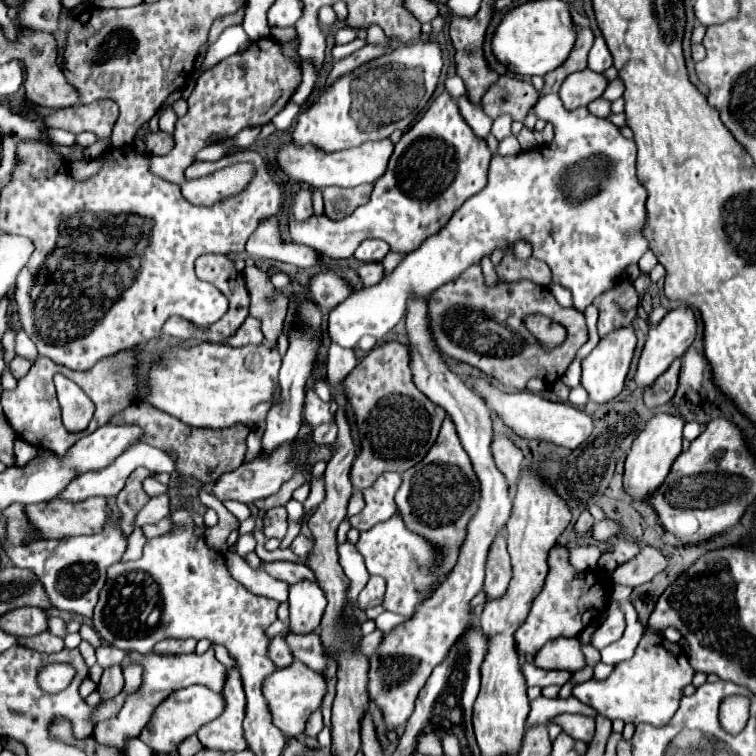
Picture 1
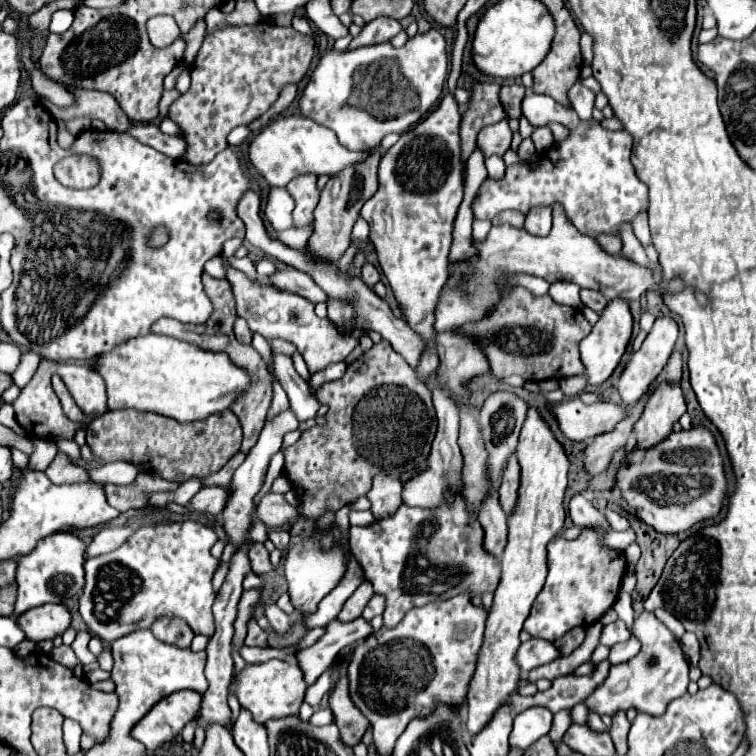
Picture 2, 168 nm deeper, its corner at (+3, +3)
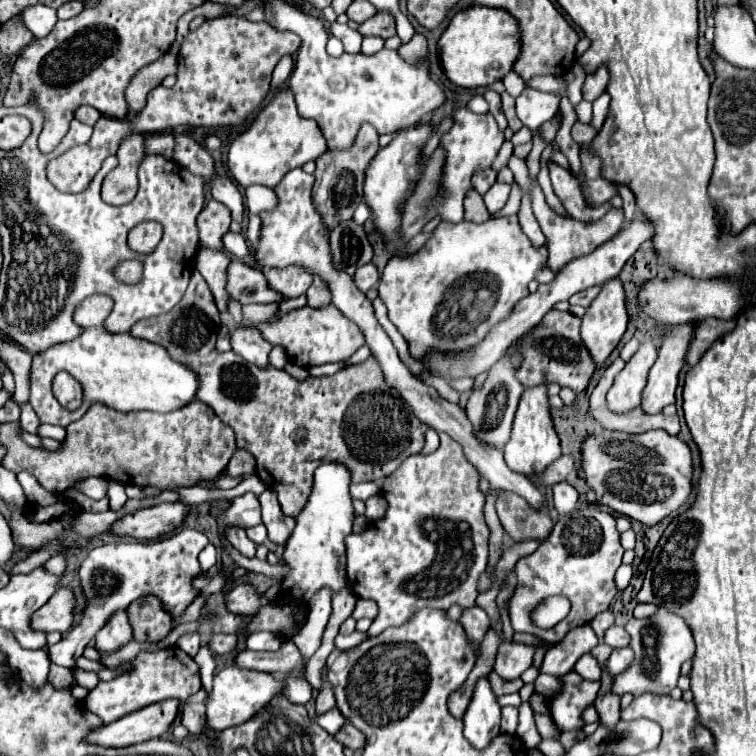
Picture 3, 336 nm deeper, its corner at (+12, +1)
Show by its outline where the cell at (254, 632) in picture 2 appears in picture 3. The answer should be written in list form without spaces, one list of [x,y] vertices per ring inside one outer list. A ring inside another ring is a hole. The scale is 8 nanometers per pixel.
[[[212,635],[208,639],[208,647],[212,653],[230,653],[236,647],[236,635]]]

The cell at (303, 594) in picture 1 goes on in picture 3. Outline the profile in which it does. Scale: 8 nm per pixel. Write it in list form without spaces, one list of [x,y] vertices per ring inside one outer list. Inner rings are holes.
[[[332,461],[328,465],[320,465],[314,471],[312,493],[304,509],[296,517],[296,529],[292,537],[284,545],[284,561],[290,565],[292,571],[284,579],[282,589],[302,601],[310,601],[310,597],[324,585],[332,587],[334,591],[346,587],[344,537],[350,535],[352,521],[354,521],[352,497],[348,491],[350,483],[352,483],[352,475],[348,467],[342,463]]]

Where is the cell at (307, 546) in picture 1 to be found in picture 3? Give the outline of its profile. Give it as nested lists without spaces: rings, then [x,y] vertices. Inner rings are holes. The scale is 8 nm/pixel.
[[[256,525],[256,527],[250,527],[250,529],[246,529],[246,535],[248,535],[248,539],[250,541],[254,541],[256,545],[258,543],[264,543],[266,541],[266,527],[264,525]]]

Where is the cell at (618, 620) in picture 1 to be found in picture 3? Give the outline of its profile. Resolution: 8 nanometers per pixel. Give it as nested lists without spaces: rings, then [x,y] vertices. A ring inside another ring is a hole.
[[[612,625],[612,627],[608,629],[606,637],[604,637],[604,643],[606,643],[606,645],[610,645],[610,647],[614,647],[614,649],[620,649],[620,647],[628,647],[630,637],[628,637],[628,633],[626,633],[626,629],[624,629],[624,627]]]

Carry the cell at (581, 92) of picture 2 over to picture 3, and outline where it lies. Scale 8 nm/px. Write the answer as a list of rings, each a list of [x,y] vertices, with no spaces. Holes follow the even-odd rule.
[[[600,65],[594,73],[586,75],[584,87],[582,87],[582,97],[586,101],[594,101],[598,95],[602,95],[606,91],[606,85],[610,81],[610,73],[606,65]]]

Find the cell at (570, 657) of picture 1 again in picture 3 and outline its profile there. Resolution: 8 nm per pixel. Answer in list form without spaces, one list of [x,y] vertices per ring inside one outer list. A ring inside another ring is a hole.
[[[500,643],[494,661],[494,673],[502,679],[518,679],[528,667],[532,667],[534,647],[524,643]]]

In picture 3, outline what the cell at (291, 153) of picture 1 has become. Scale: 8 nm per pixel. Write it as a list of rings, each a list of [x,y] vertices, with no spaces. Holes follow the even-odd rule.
[[[286,87],[278,89],[270,103],[250,123],[250,127],[234,137],[228,151],[228,169],[242,187],[254,183],[274,187],[288,171],[302,167],[308,161],[316,161],[316,157],[324,153],[324,149],[326,139],[320,127],[316,125],[316,121],[298,115],[294,93],[290,87]]]

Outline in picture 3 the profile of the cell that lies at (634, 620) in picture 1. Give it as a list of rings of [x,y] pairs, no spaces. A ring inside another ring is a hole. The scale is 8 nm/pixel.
[[[624,647],[624,649],[614,649],[612,655],[610,655],[610,659],[608,659],[608,671],[610,671],[614,677],[616,677],[616,675],[622,675],[622,673],[630,667],[632,661],[634,661],[632,649],[628,649],[628,647]]]

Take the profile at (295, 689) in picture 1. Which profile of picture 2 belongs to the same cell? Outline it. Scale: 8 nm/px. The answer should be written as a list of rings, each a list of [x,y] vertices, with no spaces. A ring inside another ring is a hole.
[[[271,659],[267,663],[247,665],[237,675],[237,683],[231,685],[229,689],[237,693],[241,707],[249,709],[257,723],[265,723],[269,719],[285,719],[285,717],[297,715],[303,703],[307,683],[297,663],[287,663],[283,659]]]

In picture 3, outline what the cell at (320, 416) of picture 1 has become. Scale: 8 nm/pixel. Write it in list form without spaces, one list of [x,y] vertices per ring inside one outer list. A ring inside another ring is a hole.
[[[236,327],[230,331],[230,343],[232,343],[232,351],[236,355],[244,357],[246,361],[262,365],[262,367],[268,365],[268,353],[270,353],[272,345],[260,335],[258,329]]]

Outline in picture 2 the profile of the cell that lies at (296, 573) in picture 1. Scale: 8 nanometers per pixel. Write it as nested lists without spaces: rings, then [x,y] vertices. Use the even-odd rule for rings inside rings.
[[[253,543],[253,545],[251,545],[249,559],[251,559],[253,573],[257,573],[257,575],[265,575],[265,573],[271,573],[271,571],[275,569],[275,567],[271,565],[271,561],[269,561],[269,551],[265,549],[263,543]]]

